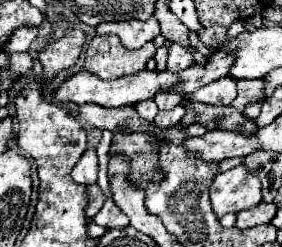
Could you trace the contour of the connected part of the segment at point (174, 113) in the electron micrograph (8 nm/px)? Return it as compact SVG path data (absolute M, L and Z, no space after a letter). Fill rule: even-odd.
M184 105L174 107L174 109L170 109L170 111L158 111L158 115L154 117L154 121L152 121L152 123L154 123L156 127L160 127L160 129L166 129L166 127L176 125L176 123L184 117L184 113L186 113Z

